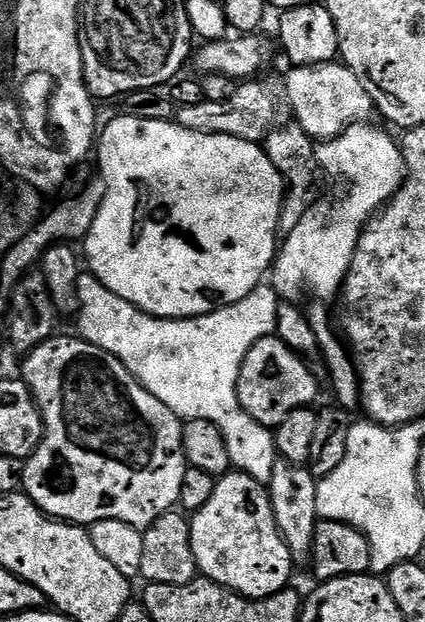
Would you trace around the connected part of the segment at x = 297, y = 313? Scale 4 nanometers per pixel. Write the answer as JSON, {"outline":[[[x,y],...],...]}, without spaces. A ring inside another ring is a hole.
{"outline":[[[355,125],[349,127],[348,130],[342,135],[337,135],[335,139],[329,141],[322,141],[317,144],[318,148],[318,165],[319,168],[330,178],[330,195],[326,195],[319,198],[308,209],[308,213],[304,213],[304,221],[300,221],[300,225],[296,225],[296,229],[292,229],[290,235],[285,236],[281,240],[280,250],[277,252],[276,258],[272,264],[272,279],[274,275],[274,291],[265,291],[265,289],[259,289],[248,293],[248,297],[244,297],[240,301],[236,301],[232,305],[227,307],[221,307],[216,309],[212,313],[207,315],[197,315],[191,319],[158,319],[155,315],[146,315],[137,307],[133,307],[128,301],[124,301],[120,297],[116,297],[116,293],[112,293],[101,281],[95,278],[94,275],[89,273],[79,274],[77,281],[77,297],[79,309],[76,313],[78,318],[78,325],[80,327],[79,334],[87,343],[96,345],[98,348],[104,349],[108,353],[112,353],[124,366],[133,373],[134,378],[138,380],[138,384],[144,388],[148,393],[152,393],[152,397],[156,397],[164,405],[168,405],[168,409],[172,409],[172,413],[176,413],[179,419],[183,421],[189,421],[192,419],[203,419],[208,421],[216,427],[224,437],[224,441],[228,445],[228,457],[231,464],[237,470],[242,471],[246,475],[252,476],[252,478],[260,483],[265,484],[268,479],[268,462],[266,463],[266,447],[268,449],[274,447],[274,431],[271,428],[260,425],[252,418],[246,410],[240,405],[238,400],[238,378],[240,377],[240,369],[244,365],[244,357],[248,357],[248,353],[252,349],[252,345],[256,345],[262,339],[269,339],[276,332],[276,337],[284,345],[288,345],[295,353],[303,357],[311,357],[310,355],[317,356],[319,354],[318,342],[316,341],[316,333],[312,333],[312,325],[308,321],[306,311],[303,308],[293,307],[290,303],[282,303],[278,307],[278,295],[282,299],[298,299],[305,291],[311,291],[314,294],[313,298],[318,301],[330,301],[330,298],[339,294],[340,288],[346,281],[346,274],[350,272],[350,260],[348,258],[348,252],[353,253],[356,249],[356,245],[360,241],[362,232],[368,222],[368,220],[383,206],[384,200],[389,201],[394,198],[394,194],[398,191],[398,188],[402,186],[407,174],[408,174],[408,160],[405,155],[400,153],[399,144],[396,139],[388,135],[386,132],[381,131],[378,127],[370,127],[371,125]]]}

